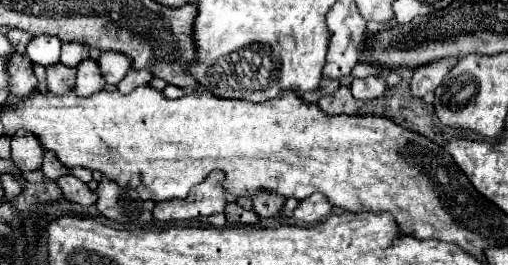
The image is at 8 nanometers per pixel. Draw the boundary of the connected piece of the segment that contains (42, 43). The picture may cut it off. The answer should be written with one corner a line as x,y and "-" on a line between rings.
41,35
41,37
31,37
31,41
27,43
25,57
29,57
33,65
47,67
59,61
59,53
61,53
61,39
51,35

